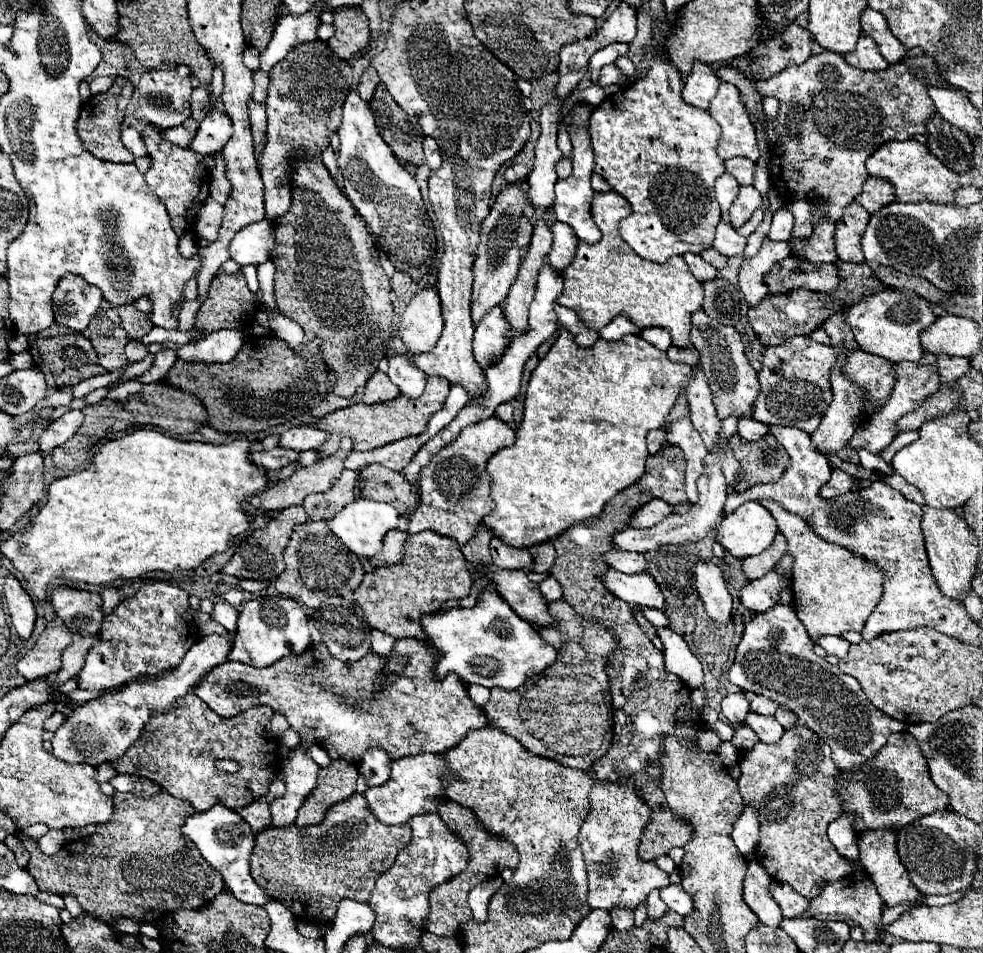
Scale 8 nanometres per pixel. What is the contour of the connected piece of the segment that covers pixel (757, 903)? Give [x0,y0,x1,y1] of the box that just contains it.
[743,860,783,928]

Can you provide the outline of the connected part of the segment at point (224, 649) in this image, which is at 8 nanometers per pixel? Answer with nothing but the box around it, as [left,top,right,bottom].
[53,634,229,766]

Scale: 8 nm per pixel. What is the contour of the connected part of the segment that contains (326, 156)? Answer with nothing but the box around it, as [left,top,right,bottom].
[323,144,337,178]

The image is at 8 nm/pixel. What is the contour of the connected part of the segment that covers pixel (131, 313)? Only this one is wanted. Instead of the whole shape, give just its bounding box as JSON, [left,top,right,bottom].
[117,304,153,340]

